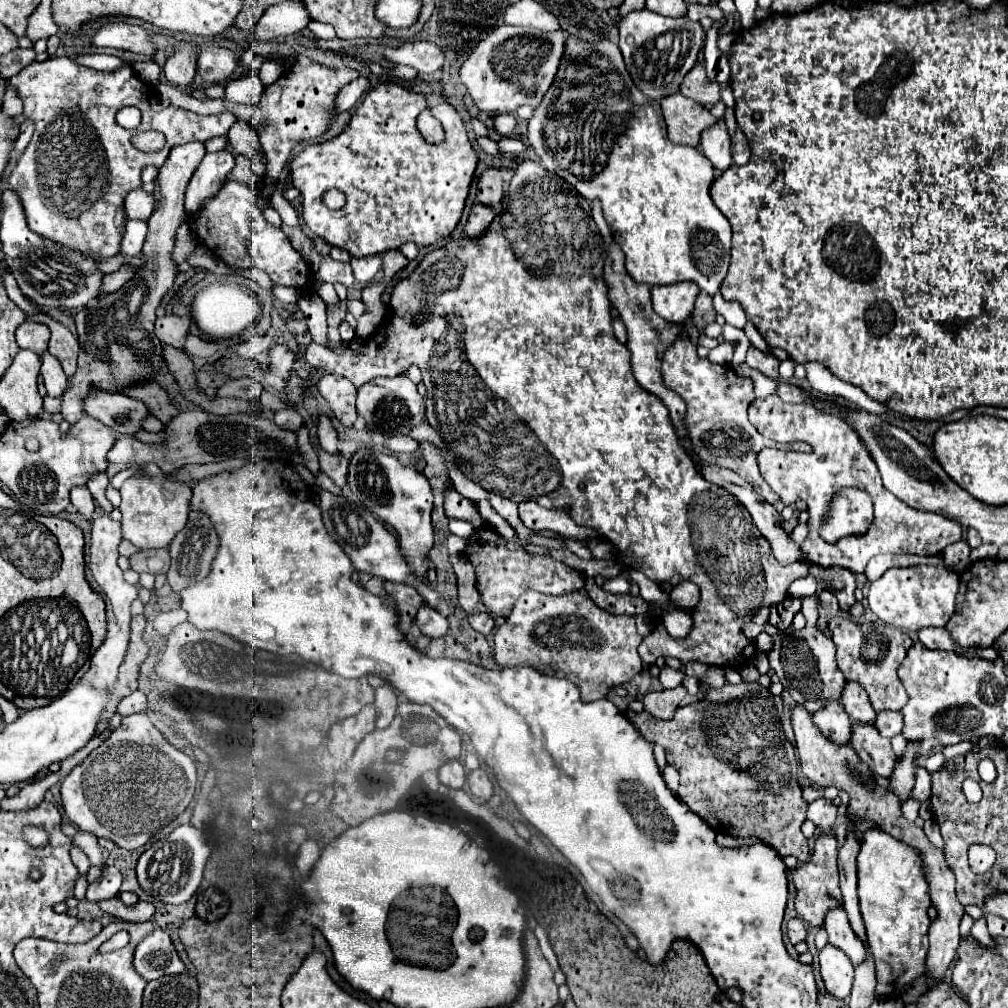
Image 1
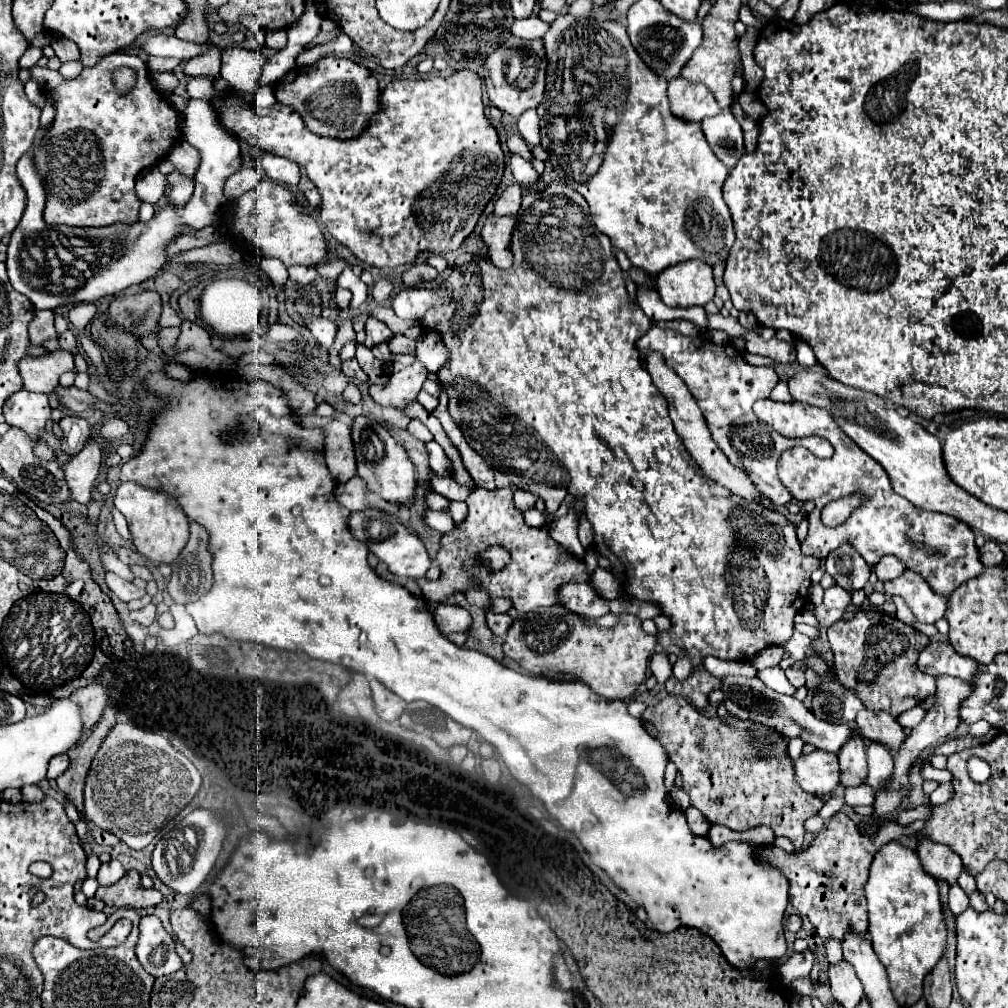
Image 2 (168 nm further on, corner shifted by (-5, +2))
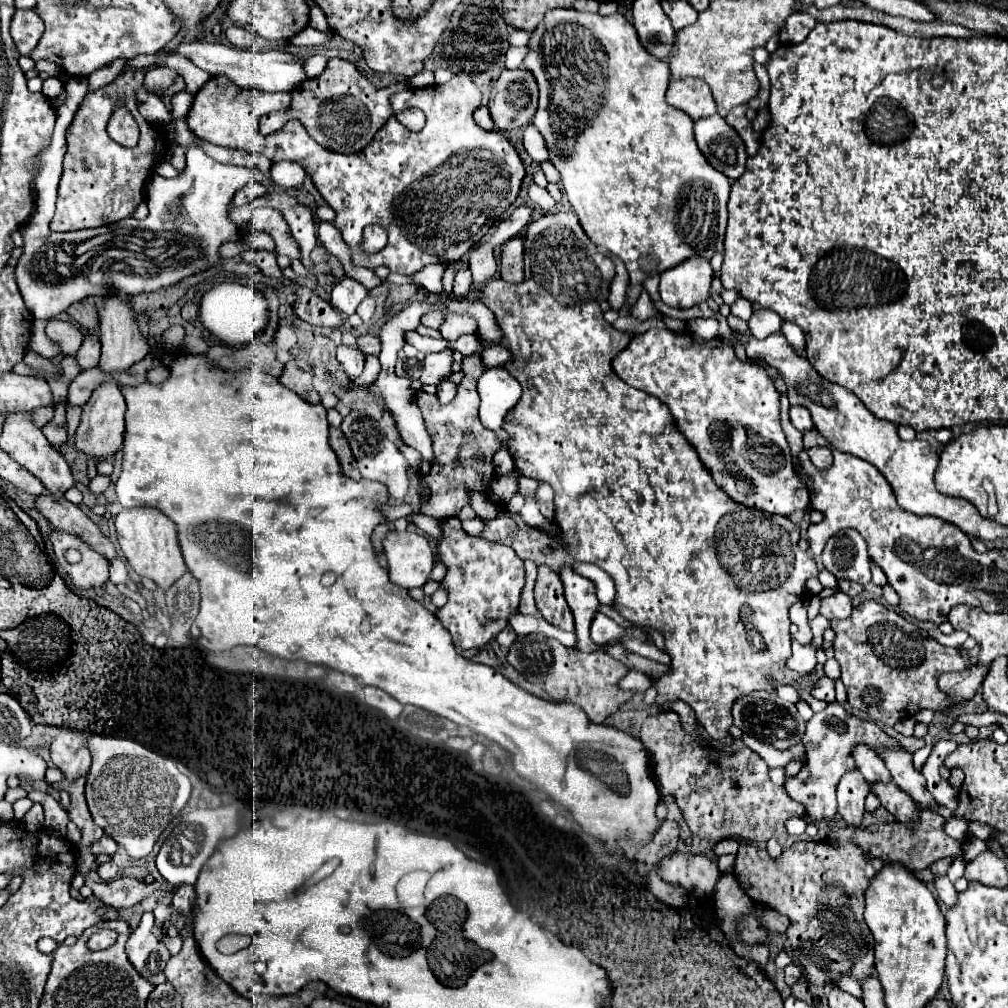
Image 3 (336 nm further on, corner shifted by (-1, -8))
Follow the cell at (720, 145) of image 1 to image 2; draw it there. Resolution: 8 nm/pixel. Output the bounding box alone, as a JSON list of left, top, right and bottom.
[702,109,744,169]

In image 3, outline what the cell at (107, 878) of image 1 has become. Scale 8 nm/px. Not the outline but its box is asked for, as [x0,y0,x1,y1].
[98,861,118,881]

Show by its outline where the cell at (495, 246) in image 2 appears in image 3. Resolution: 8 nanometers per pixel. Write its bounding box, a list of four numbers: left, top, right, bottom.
[500,239,524,283]

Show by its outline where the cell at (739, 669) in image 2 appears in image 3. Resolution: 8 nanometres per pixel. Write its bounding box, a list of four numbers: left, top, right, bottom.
[776,685,802,703]

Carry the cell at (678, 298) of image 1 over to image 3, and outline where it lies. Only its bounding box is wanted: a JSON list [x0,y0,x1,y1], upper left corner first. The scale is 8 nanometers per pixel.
[660,259,714,307]

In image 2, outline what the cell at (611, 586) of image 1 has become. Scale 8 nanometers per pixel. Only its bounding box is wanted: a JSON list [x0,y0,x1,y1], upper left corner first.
[590,567,622,599]

